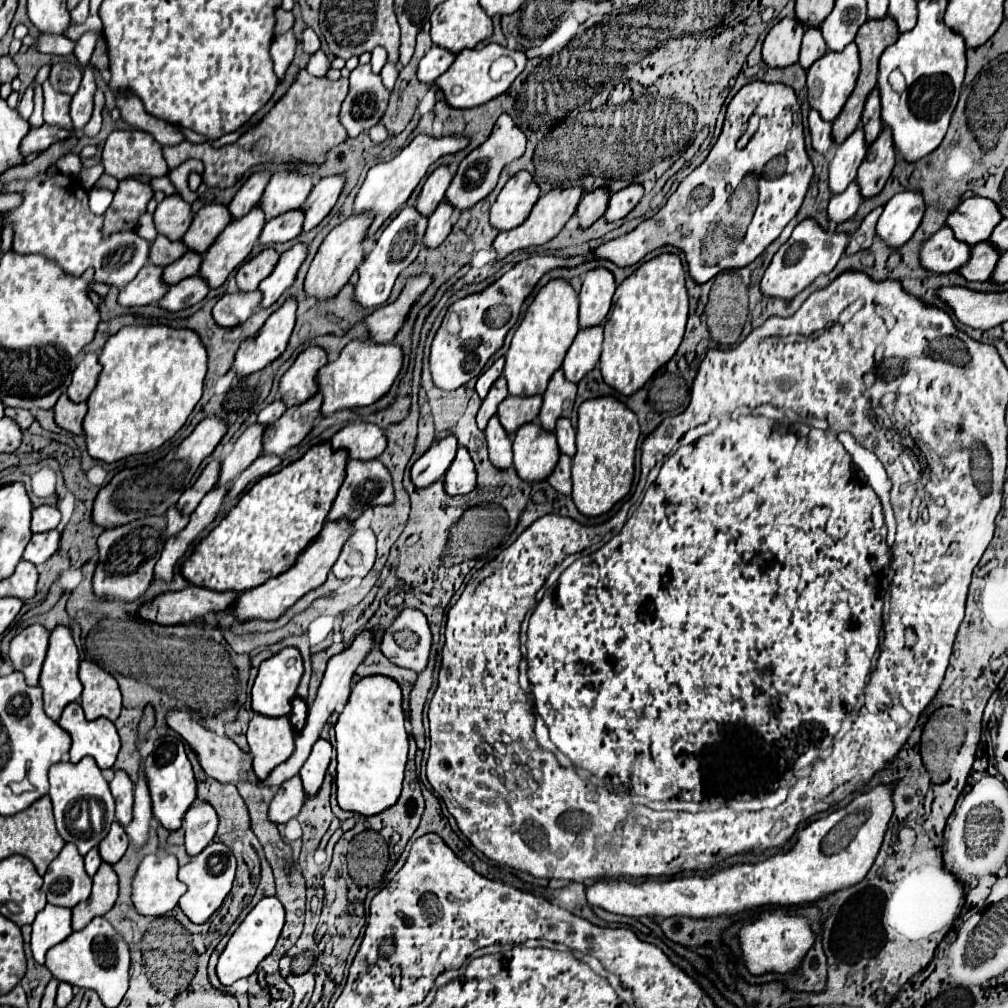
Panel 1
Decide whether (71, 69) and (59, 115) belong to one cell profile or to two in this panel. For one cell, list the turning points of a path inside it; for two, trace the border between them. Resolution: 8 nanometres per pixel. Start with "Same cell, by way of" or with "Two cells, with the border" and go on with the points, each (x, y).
Two cells, with the border (48, 79), (51, 81), (53, 88), (57, 92), (69, 94), (69, 96), (72, 97)

